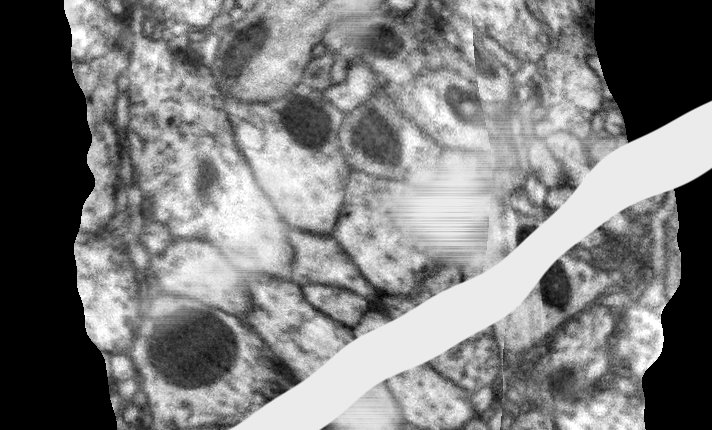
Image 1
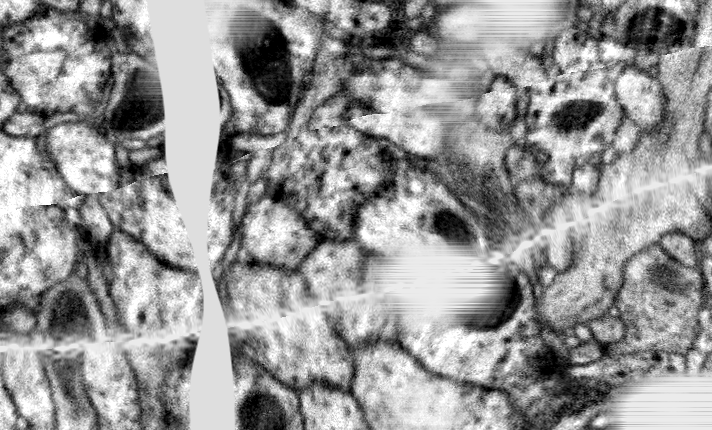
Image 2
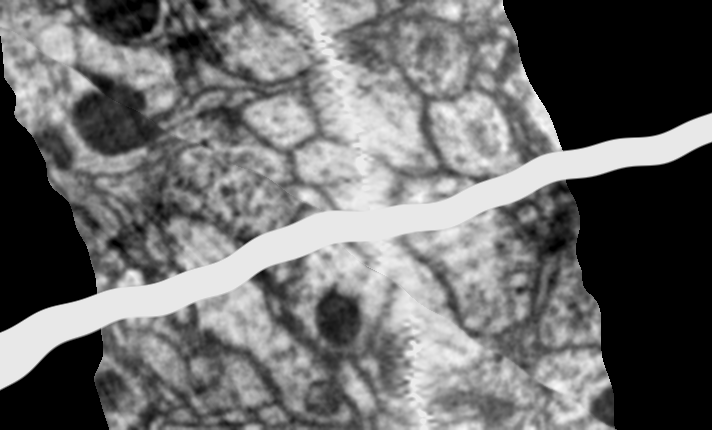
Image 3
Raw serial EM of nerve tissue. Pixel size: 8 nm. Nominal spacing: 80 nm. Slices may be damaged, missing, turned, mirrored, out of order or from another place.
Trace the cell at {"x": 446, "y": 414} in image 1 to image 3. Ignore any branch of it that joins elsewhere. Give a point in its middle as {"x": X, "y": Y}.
{"x": 282, "y": 118}

